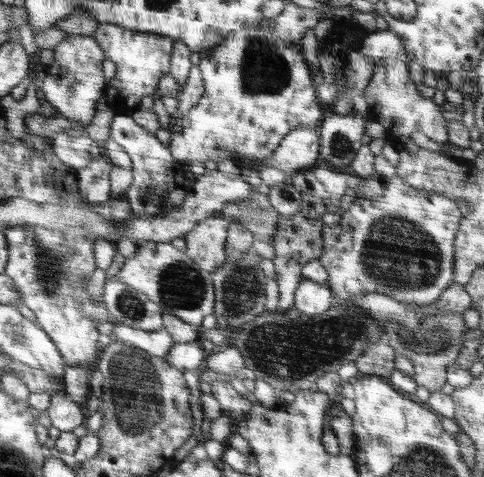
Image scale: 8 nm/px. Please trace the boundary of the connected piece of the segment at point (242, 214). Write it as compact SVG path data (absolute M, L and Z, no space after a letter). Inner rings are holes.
M260 193L252 199L224 204L220 214L230 223L242 224L254 238L269 244L276 237L282 218L272 207L267 196Z

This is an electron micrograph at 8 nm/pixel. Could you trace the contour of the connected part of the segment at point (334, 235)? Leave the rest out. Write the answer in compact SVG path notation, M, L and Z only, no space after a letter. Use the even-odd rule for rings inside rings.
M393 176L385 183L385 192L379 198L356 198L343 214L338 228L323 228L323 254L318 259L328 271L327 286L341 300L353 300L362 295L380 291L394 300L411 305L436 303L442 292L454 280L454 240L462 214L450 198L409 186L402 178Z

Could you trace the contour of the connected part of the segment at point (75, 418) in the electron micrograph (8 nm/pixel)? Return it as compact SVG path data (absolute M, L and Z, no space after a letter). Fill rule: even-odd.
M65 392L51 396L47 411L51 426L55 426L60 432L70 432L78 428L87 416L85 408L70 399Z

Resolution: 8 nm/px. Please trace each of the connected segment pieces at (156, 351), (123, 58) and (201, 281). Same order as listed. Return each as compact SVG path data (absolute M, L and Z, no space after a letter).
M114 320L113 331L107 338L108 341L126 341L142 350L148 351L151 355L166 358L172 345L175 343L172 335L164 327L156 331L145 331L126 326Z
M112 23L99 24L94 38L102 46L106 56L116 65L116 73L106 83L104 98L115 114L131 114L140 106L141 100L156 92L160 78L168 73L174 40L168 36L133 31Z
M146 241L139 244L136 254L125 259L116 277L146 294L160 308L162 315L170 314L187 324L201 326L204 317L213 314L215 290L212 273L202 270L171 242Z

